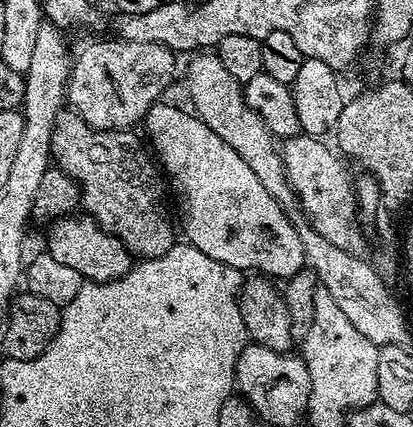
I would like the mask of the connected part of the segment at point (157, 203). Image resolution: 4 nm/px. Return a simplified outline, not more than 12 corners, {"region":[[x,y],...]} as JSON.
{"region":[[54,124],[83,213],[137,259],[177,238],[165,179],[131,129]]}

